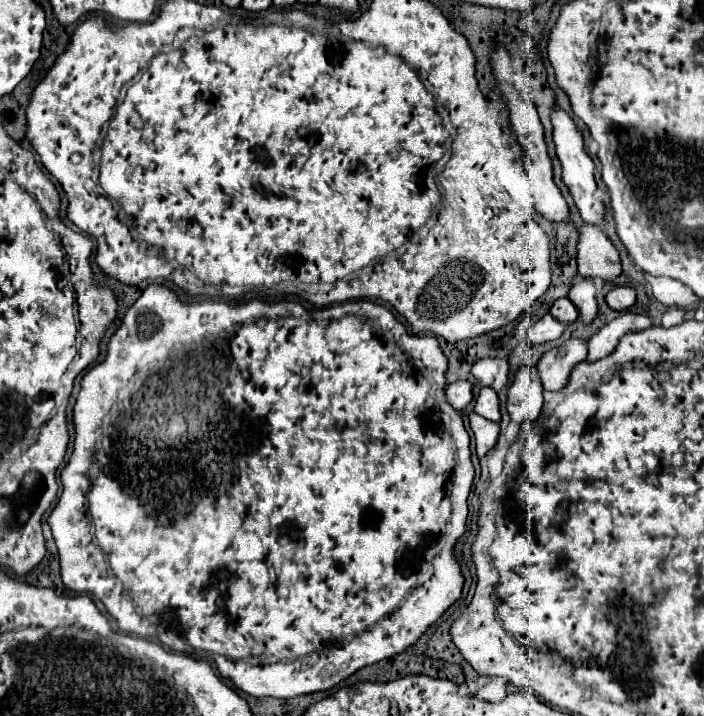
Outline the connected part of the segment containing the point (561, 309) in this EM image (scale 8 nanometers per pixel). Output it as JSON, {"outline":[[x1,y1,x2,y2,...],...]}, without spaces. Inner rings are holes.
{"outline":[[558,298,558,300,552,304,550,314,552,314,556,320,564,322,564,324,572,324,572,322,578,318,578,310,576,310,576,306,574,306,568,298]]}

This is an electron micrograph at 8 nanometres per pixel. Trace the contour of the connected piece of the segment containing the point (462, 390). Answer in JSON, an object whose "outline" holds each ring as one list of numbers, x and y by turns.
{"outline":[[458,380,448,384,446,388,446,400,454,410,462,410,470,404,472,400,472,384,466,380]]}

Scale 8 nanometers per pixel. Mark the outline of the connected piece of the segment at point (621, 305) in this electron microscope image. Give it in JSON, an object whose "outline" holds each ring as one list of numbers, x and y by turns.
{"outline":[[616,286,606,294,606,302,614,310,626,310,634,304,634,300,636,300,636,292,630,286]]}

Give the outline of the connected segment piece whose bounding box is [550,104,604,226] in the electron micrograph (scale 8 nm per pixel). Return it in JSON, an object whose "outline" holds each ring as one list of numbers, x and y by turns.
{"outline":[[558,104,552,106,552,114,550,114,552,126,554,126,554,144,556,144,556,156,560,160,562,166,562,182,566,184,566,188,570,190,580,214,584,222,592,222,596,226,602,226,604,222,604,204,598,204,594,200,594,192,596,192,596,182,594,182,594,162,592,158,586,154,584,150,584,142,582,142,582,132,578,130,576,122,570,118,568,112,564,112]]}

